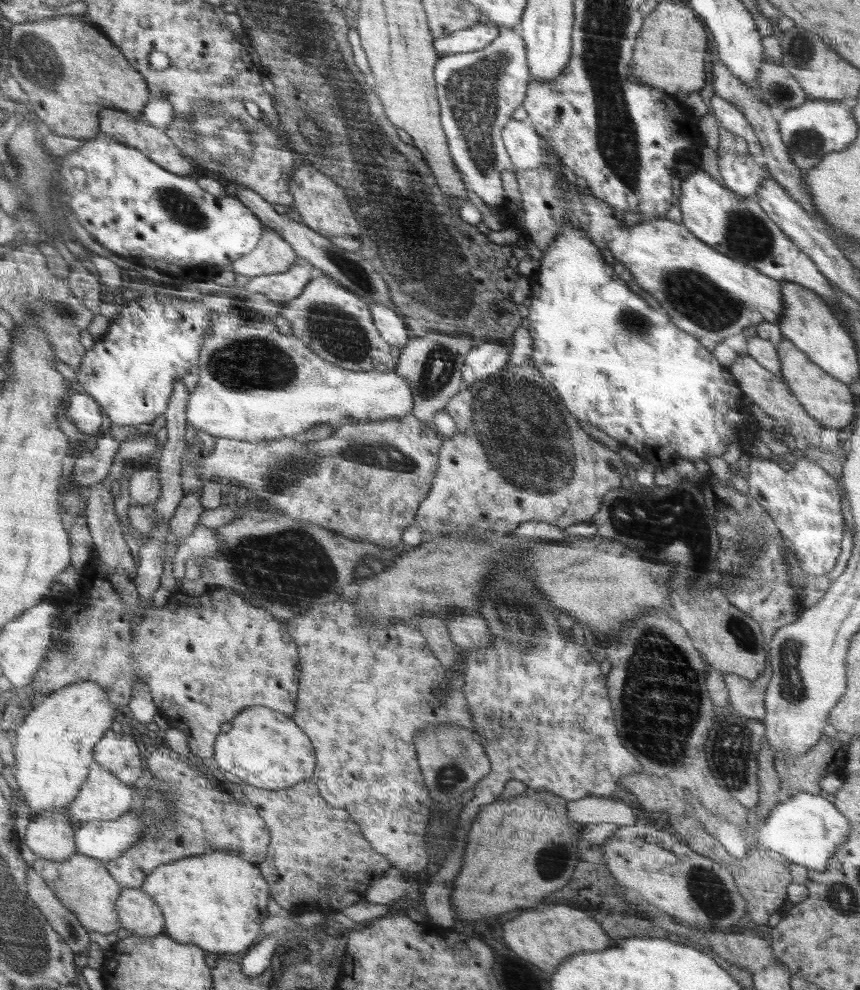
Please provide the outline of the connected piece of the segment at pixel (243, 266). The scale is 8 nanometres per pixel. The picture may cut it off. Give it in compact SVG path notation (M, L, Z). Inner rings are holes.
M266 228L255 249L237 258L231 265L236 274L255 277L286 272L297 262L297 257L288 242L274 230Z

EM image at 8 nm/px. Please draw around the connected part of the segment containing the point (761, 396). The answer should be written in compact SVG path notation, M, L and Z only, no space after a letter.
M738 355L735 361L728 366L731 375L739 383L739 387L747 393L752 402L758 404L768 416L777 420L779 426L787 430L788 433L796 438L806 438L809 447L821 447L820 433L824 426L817 420L814 420L804 407L798 402L786 382L782 381L776 375L773 375L768 369L765 369L754 357L750 355Z

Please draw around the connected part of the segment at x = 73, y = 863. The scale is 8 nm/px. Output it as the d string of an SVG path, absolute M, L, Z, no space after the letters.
M78 852L63 861L38 857L32 868L50 885L60 903L74 913L86 930L110 934L123 926L117 904L124 887L111 875L104 861Z

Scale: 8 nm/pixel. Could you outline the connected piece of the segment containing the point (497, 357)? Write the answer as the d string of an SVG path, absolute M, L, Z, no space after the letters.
M503 340L485 341L478 346L473 346L466 355L462 375L466 386L472 386L475 382L486 380L496 372L501 372L506 366L513 347L511 342Z

